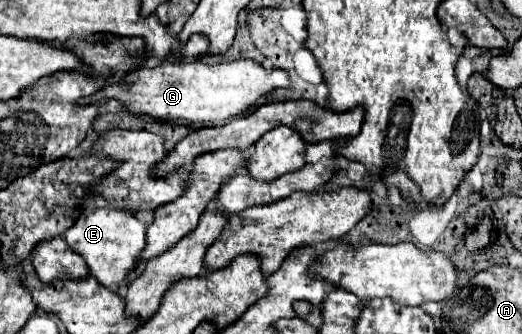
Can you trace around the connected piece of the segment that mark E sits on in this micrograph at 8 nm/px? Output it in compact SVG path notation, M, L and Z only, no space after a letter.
M97 207L91 209L89 213L81 213L79 219L75 219L73 227L65 231L63 237L69 243L69 247L73 247L75 253L79 253L85 259L91 275L99 279L103 287L119 291L119 287L127 283L129 271L133 271L137 265L137 259L145 247L145 233L147 225L129 211L119 211L113 207Z

